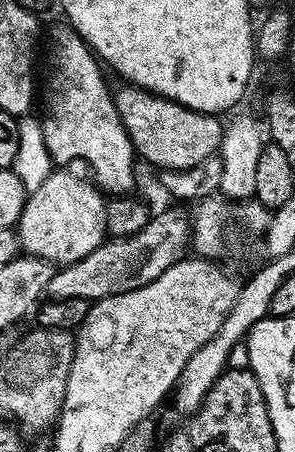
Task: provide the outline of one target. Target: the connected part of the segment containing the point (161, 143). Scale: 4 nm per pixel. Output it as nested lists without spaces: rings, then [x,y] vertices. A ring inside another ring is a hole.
[[[135,84],[120,87],[124,88],[114,92],[117,112],[141,161],[153,164],[156,170],[184,171],[219,153],[225,127],[219,115],[187,108]]]

